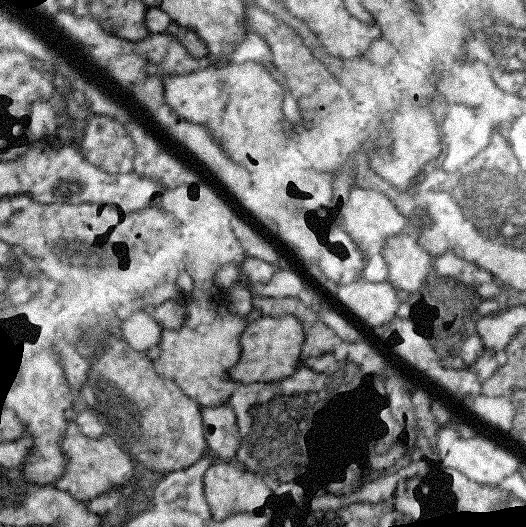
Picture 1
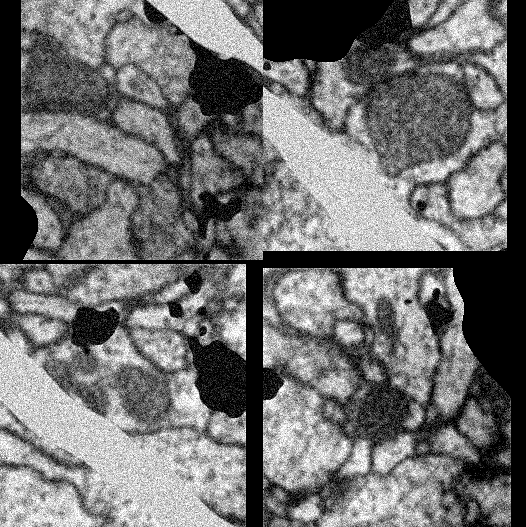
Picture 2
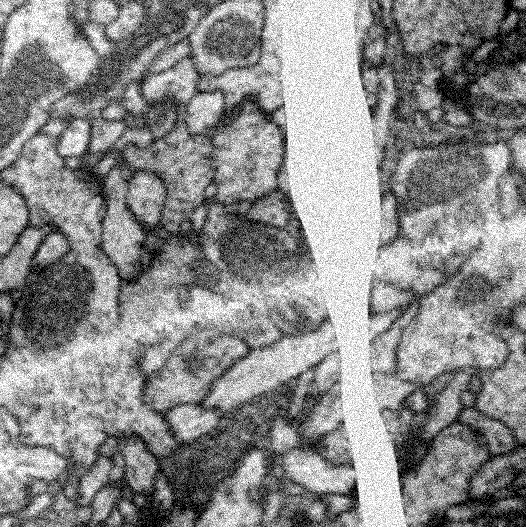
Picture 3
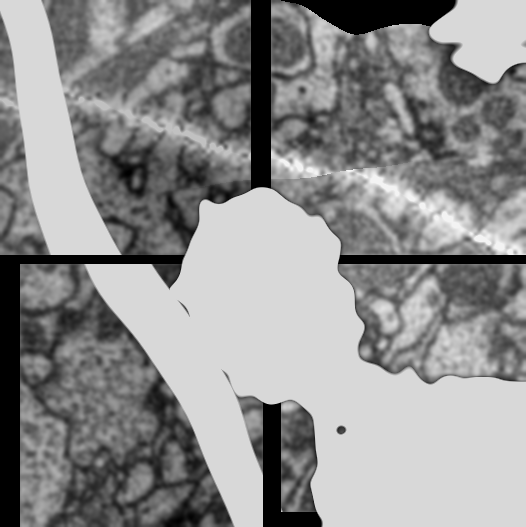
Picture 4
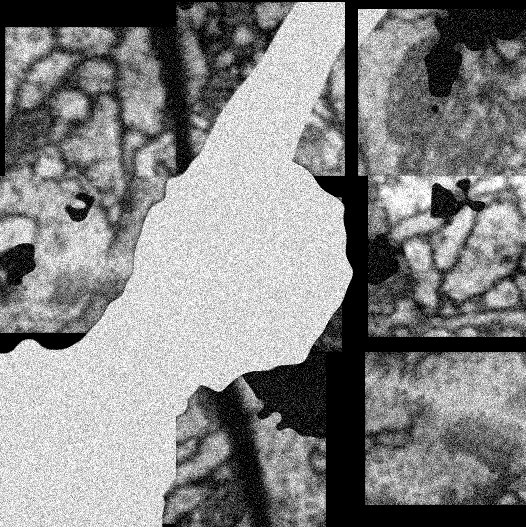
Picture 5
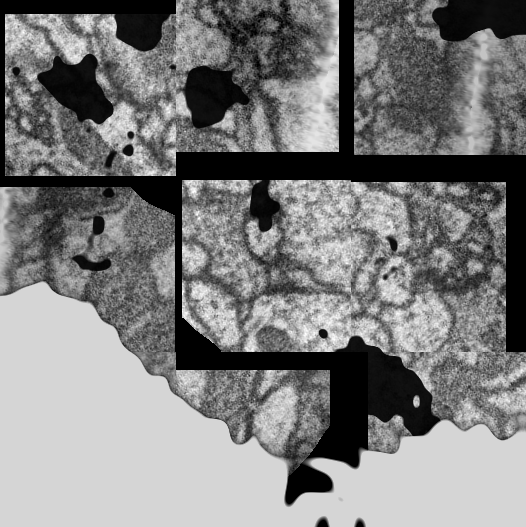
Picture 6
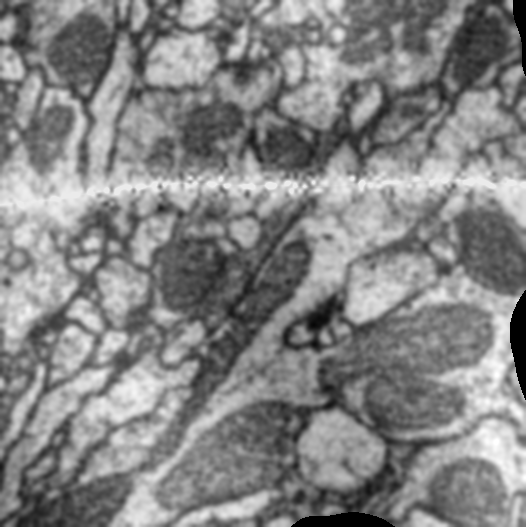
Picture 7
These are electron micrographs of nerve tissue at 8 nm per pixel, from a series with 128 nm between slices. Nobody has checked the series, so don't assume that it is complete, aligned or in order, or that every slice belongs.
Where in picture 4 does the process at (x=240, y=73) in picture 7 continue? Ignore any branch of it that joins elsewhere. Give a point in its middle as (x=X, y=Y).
(x=349, y=244)

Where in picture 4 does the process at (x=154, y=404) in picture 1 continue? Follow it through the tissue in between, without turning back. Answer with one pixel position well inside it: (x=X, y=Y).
(x=38, y=285)

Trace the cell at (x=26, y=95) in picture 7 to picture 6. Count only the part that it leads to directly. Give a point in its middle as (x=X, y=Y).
(x=24, y=100)

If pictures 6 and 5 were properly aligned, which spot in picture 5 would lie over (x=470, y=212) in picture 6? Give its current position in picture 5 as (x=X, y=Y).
(x=317, y=151)

